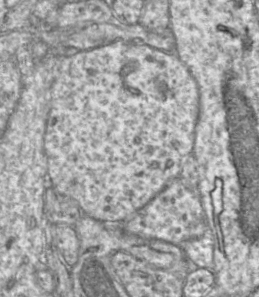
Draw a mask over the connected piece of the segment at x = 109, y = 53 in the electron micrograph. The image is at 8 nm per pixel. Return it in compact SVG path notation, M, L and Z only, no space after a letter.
M116 40L89 50L62 57L52 89L50 109L44 134L47 159L47 186L74 199L82 214L103 223L123 223L150 202L174 178L179 177L183 160L192 154L195 127L199 115L199 89L196 80L174 52L165 52L146 44Z

